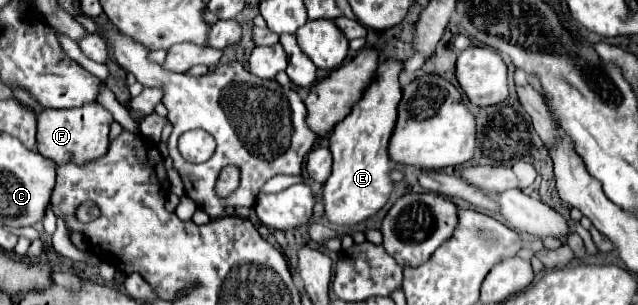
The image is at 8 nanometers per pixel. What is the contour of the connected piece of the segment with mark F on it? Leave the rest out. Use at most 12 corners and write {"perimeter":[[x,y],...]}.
{"perimeter":[[91,102],[43,110],[37,150],[83,166],[107,154],[113,116]]}

